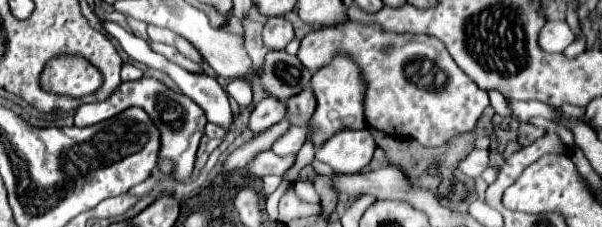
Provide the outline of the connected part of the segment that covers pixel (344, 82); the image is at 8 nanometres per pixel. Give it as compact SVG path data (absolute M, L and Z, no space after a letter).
M335 56L329 66L323 66L321 70L317 70L313 74L311 88L317 98L317 108L307 124L307 140L311 140L315 148L325 144L325 140L329 140L337 130L345 130L345 128L361 130L367 126L363 118L361 74L359 74L359 68L347 56Z

